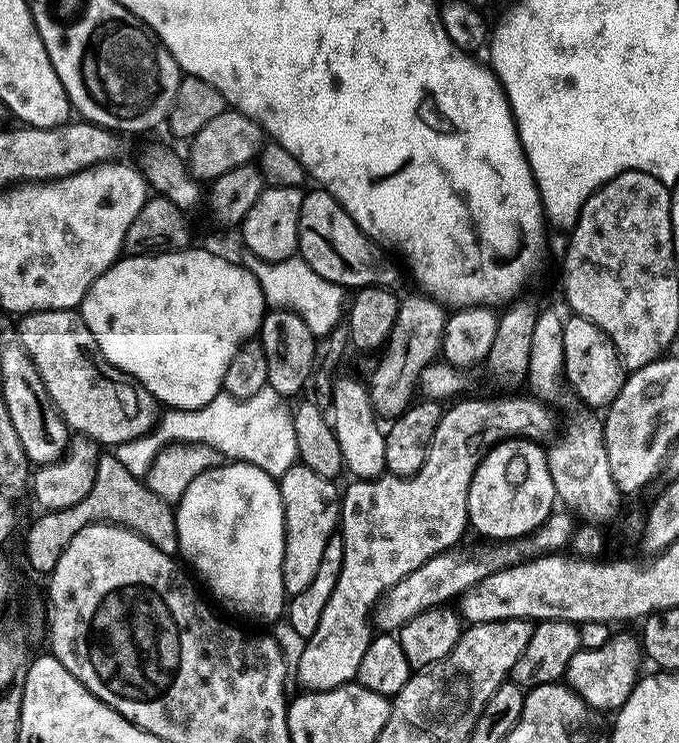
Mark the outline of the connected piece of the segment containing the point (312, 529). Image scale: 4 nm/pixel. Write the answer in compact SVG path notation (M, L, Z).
M295 463L286 474L278 478L280 497L284 503L284 561L282 562L282 582L285 593L289 597L302 594L310 582L314 582L314 574L318 574L318 566L322 563L322 553L326 551L326 542L337 531L340 523L341 493L331 479L322 474L314 474L310 466Z

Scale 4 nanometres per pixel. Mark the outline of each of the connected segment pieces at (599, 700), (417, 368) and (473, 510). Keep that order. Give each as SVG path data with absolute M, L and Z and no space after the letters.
M613 635L600 649L581 647L579 652L570 658L566 673L566 683L572 691L581 696L593 710L620 709L630 698L637 680L641 679L640 660L642 661L642 644L632 636Z
M428 294L404 296L400 301L398 318L394 330L388 335L388 343L383 349L384 357L376 364L372 372L372 381L367 381L368 397L377 417L381 421L391 422L405 412L413 403L414 393L422 370L441 355L444 346L445 305Z
M509 438L494 445L484 456L484 461L478 466L474 478L470 482L468 495L468 522L477 528L484 536L489 536L492 542L507 542L523 538L536 531L554 511L558 497L556 487L550 478L548 458L545 449L535 440L527 438Z

